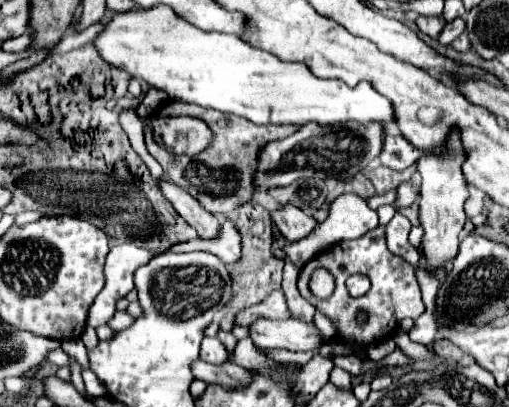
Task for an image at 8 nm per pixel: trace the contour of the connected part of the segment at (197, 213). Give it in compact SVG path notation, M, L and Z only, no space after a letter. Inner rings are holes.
M162 181L160 183L164 197L172 203L172 207L198 231L198 235L202 239L216 239L218 231L220 231L220 221L206 211L192 195L186 195L186 191L182 191L180 187L176 187L170 181Z

